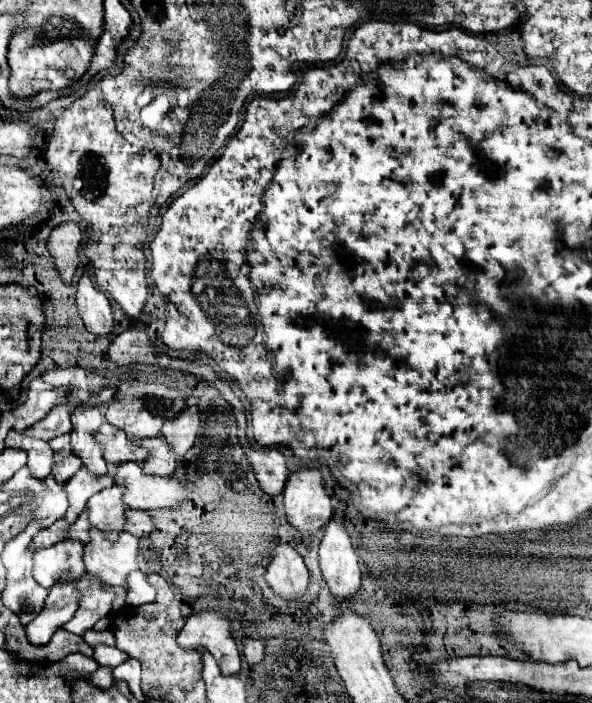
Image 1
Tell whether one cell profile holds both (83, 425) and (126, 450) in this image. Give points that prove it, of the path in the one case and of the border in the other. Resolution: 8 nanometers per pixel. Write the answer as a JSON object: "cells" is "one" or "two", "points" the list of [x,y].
{"cells":"two","points":[[106,422],[104,422],[96,430],[95,436],[97,443],[99,443],[99,445],[102,445],[105,461],[107,461],[107,463],[110,466]]}

